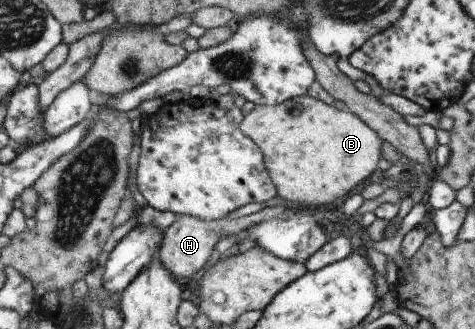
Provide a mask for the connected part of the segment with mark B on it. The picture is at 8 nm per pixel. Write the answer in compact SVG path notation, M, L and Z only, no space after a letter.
M312 96L296 97L279 105L257 105L241 122L246 136L254 139L265 155L265 165L269 169L277 194L283 200L299 204L300 209L313 209L322 204L331 204L338 198L348 196L358 184L366 182L378 168L383 158L383 140L367 122L352 111L338 110Z

